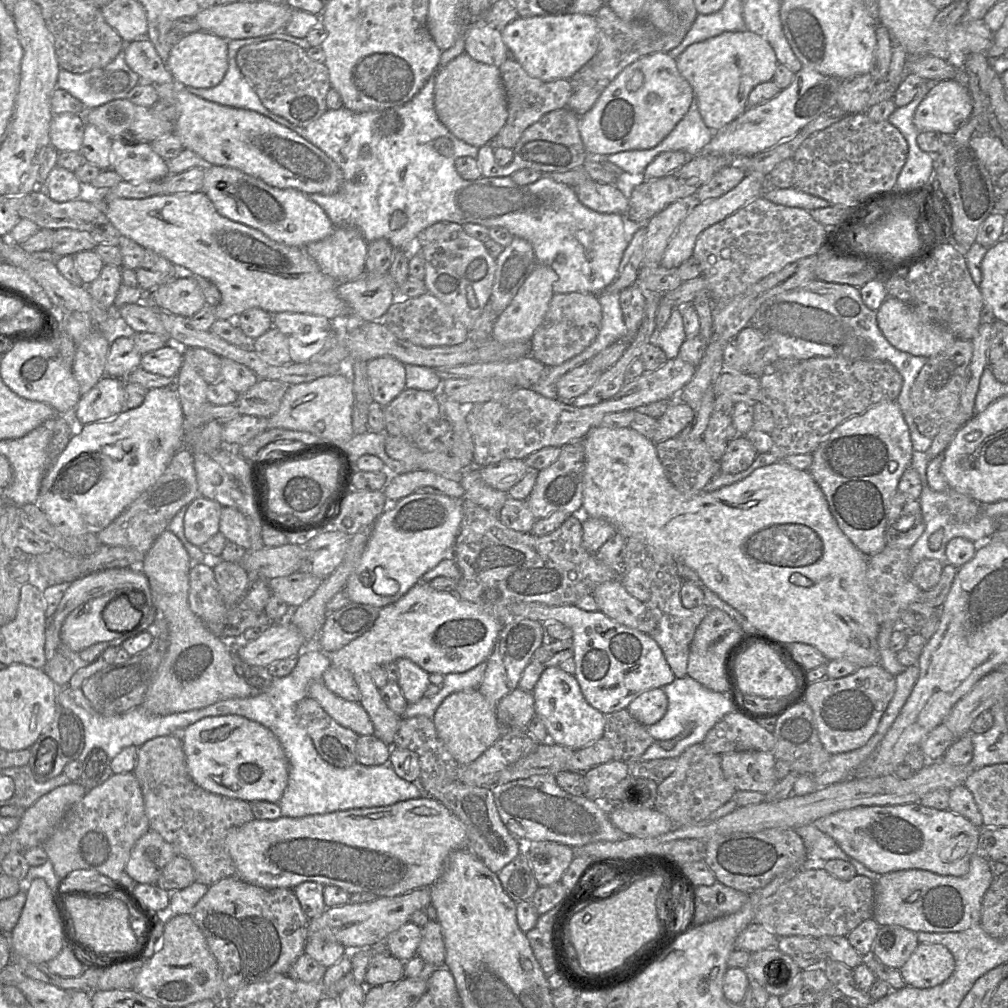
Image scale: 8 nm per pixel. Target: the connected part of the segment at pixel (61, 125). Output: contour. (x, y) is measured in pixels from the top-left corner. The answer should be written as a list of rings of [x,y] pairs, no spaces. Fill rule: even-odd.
[[[72,113],[54,115],[49,130],[50,144],[58,152],[79,152],[86,124],[83,115]]]

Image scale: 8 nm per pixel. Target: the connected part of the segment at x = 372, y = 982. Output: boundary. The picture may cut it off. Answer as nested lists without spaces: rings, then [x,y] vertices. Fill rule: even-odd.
[[[388,952],[373,955],[365,975],[366,989],[401,980],[405,977],[404,969],[405,962]]]

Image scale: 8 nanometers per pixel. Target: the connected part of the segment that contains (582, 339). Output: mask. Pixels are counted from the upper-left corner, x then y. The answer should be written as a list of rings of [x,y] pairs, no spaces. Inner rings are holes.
[[[554,294],[542,324],[530,340],[531,356],[547,367],[559,366],[583,352],[596,339],[601,321],[601,304],[596,295]]]

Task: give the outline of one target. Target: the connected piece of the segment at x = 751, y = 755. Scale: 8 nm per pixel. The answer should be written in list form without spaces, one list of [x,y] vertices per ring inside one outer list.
[[[741,751],[721,755],[725,778],[738,791],[769,792],[778,782],[774,773],[772,752]]]

